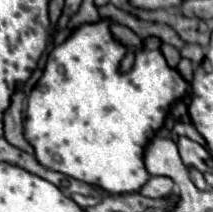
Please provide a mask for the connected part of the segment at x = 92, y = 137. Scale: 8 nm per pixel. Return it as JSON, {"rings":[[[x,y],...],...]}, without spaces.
{"rings":[[[109,20],[83,24],[73,32],[73,36],[57,46],[49,54],[45,74],[33,88],[25,112],[25,138],[33,146],[37,162],[49,170],[63,172],[91,186],[99,186],[109,194],[137,192],[149,178],[143,162],[145,144],[163,126],[171,104],[191,90],[179,72],[167,66],[159,46],[161,42],[157,38],[147,38],[145,50],[135,54],[135,64],[127,74],[119,72],[119,62],[125,56],[125,48],[113,40]]]}

